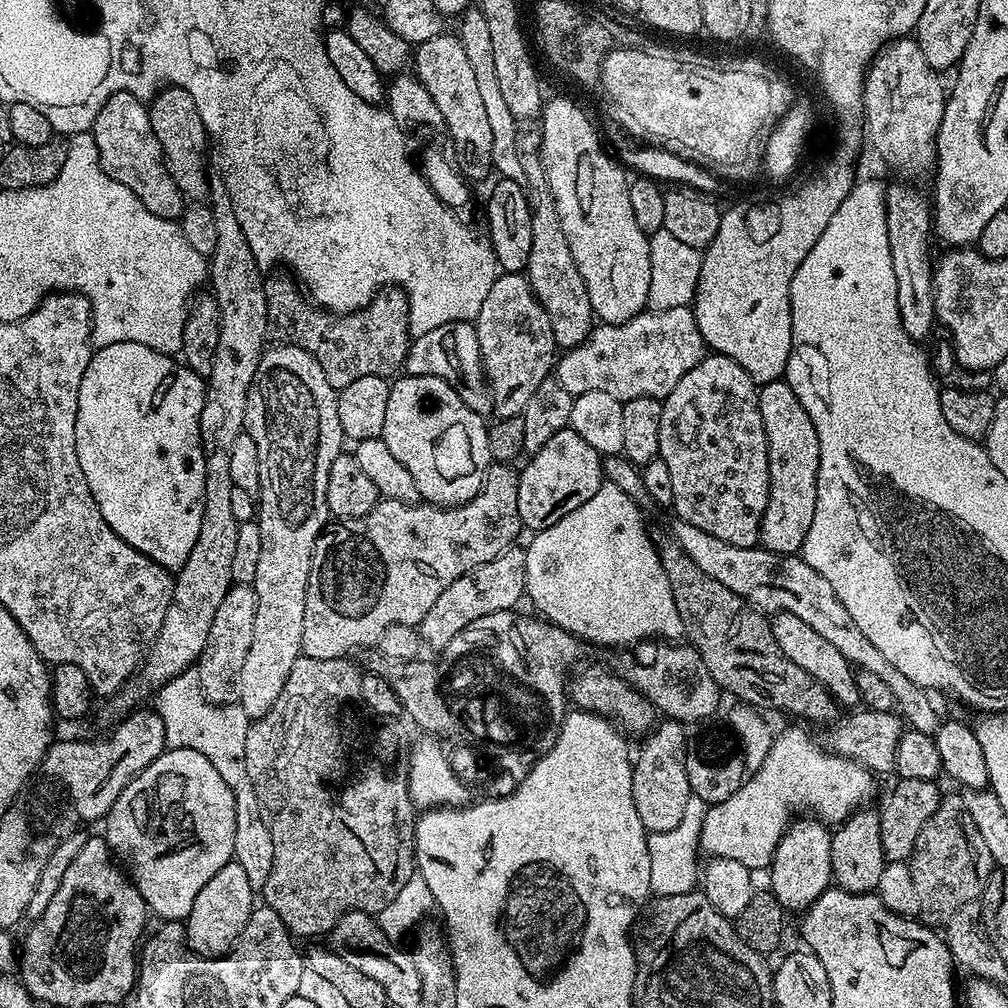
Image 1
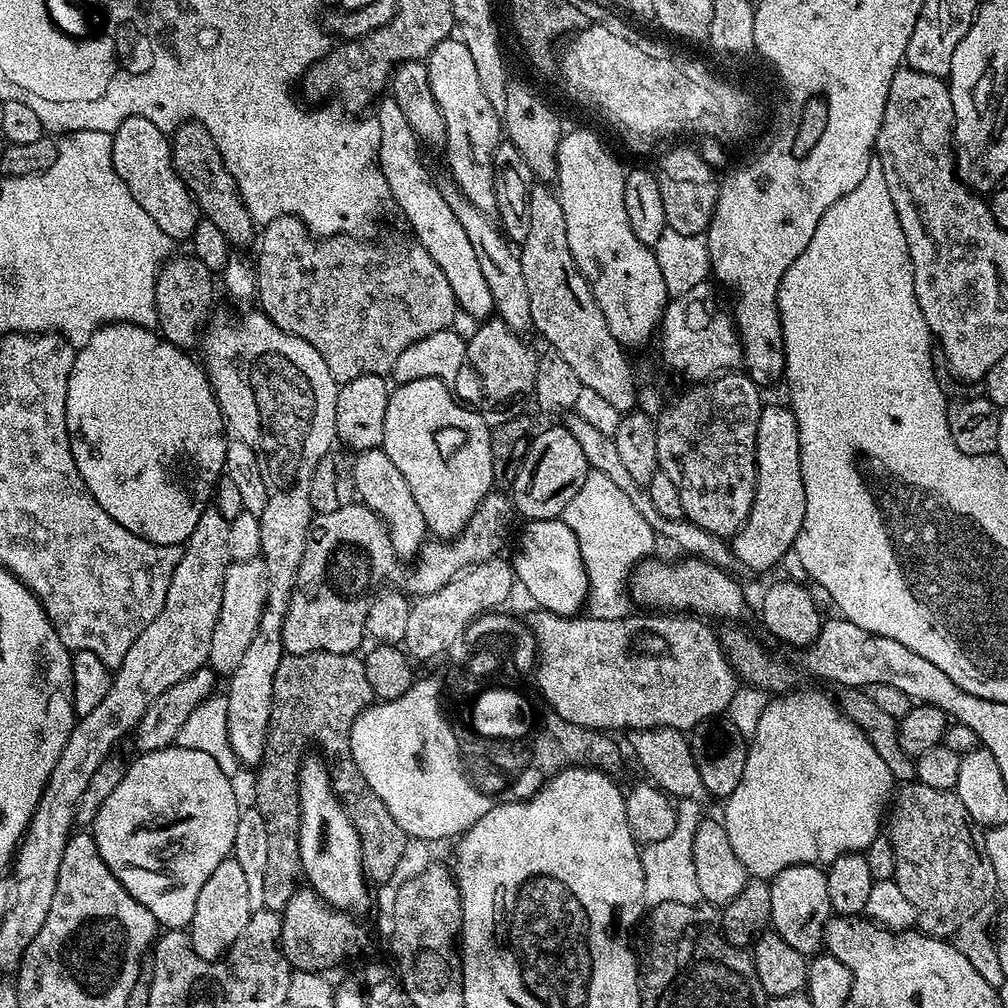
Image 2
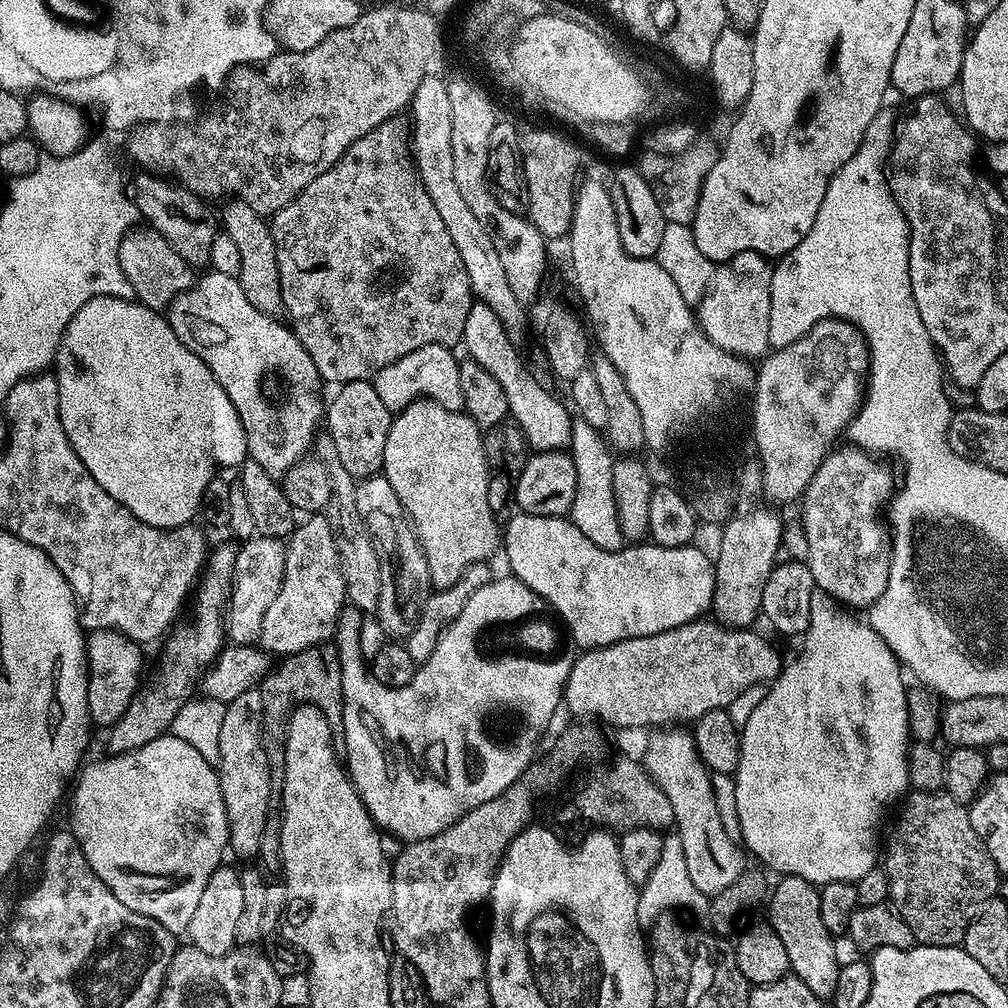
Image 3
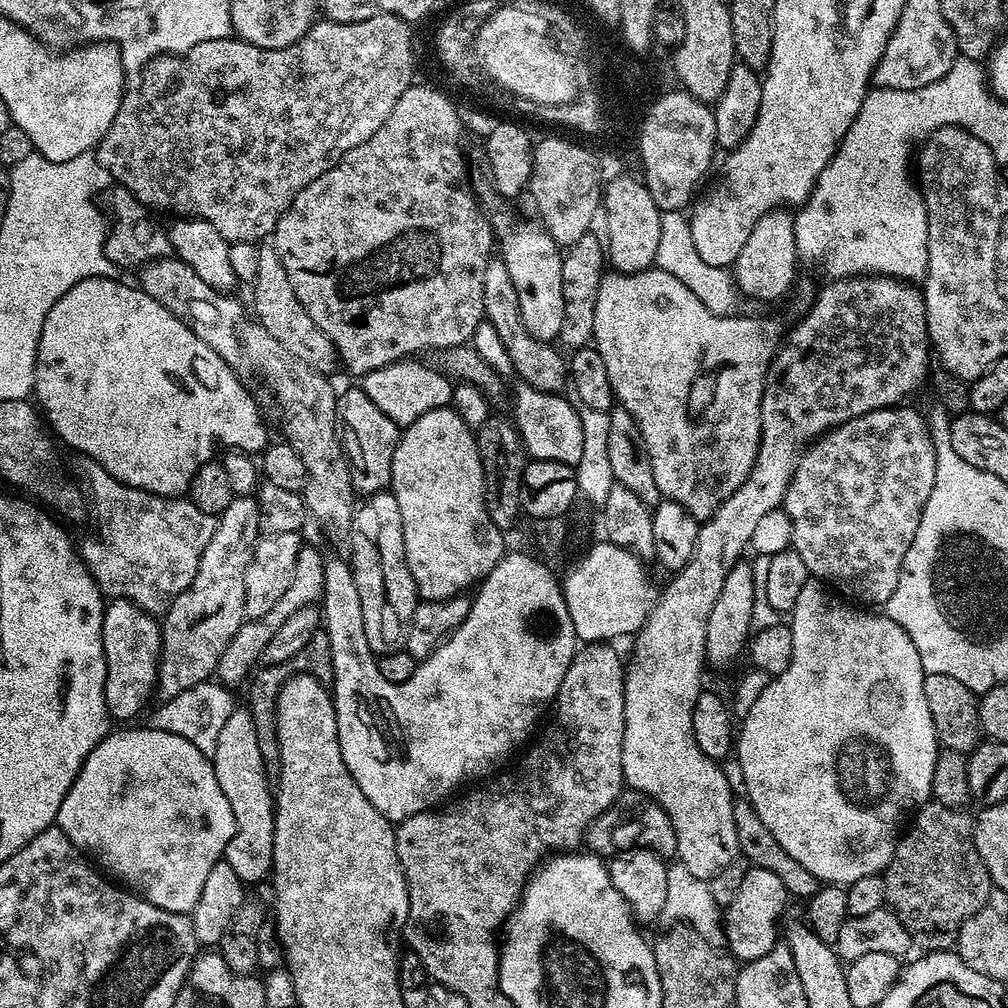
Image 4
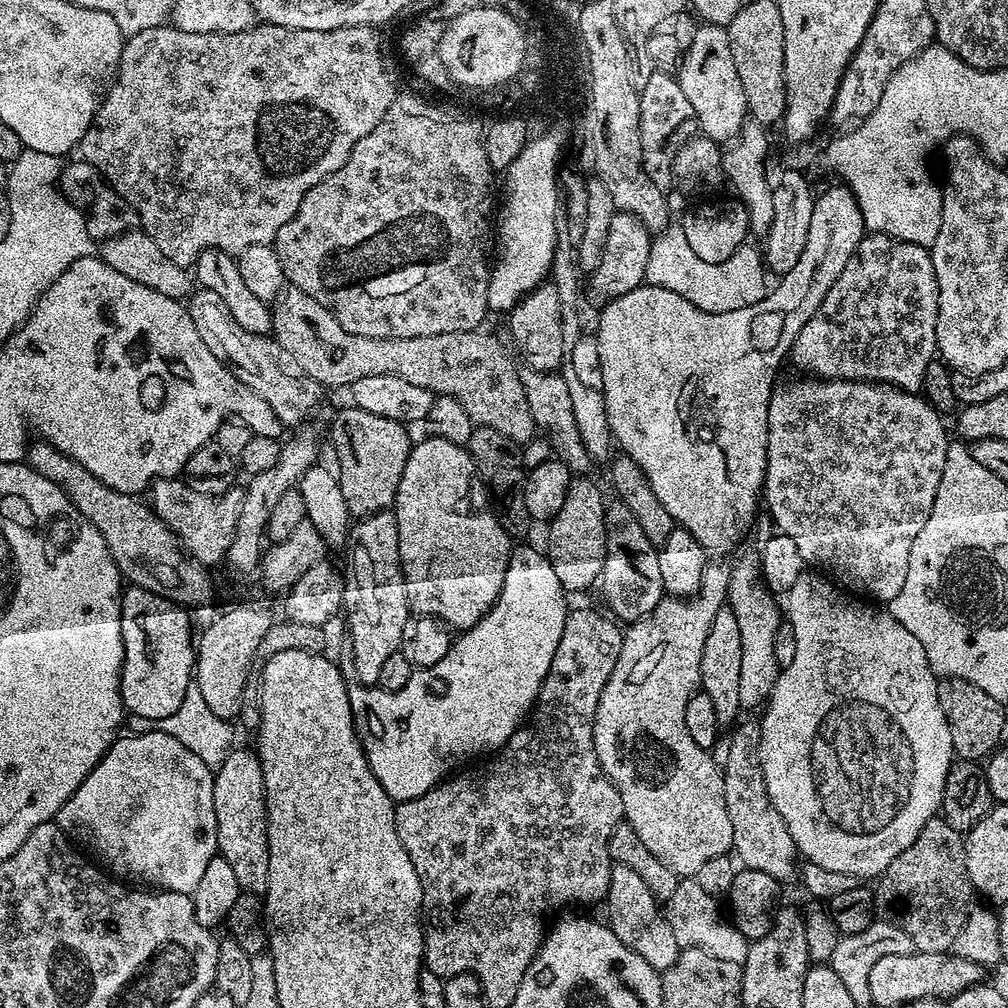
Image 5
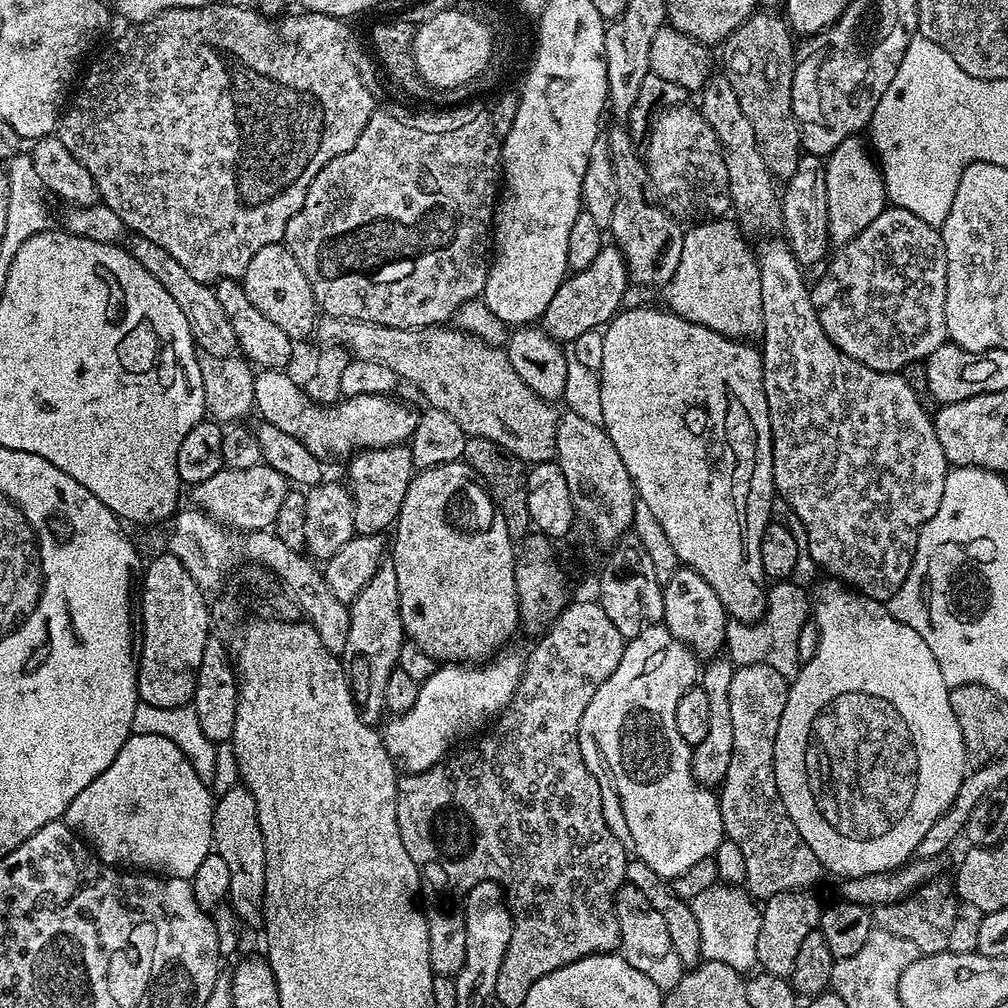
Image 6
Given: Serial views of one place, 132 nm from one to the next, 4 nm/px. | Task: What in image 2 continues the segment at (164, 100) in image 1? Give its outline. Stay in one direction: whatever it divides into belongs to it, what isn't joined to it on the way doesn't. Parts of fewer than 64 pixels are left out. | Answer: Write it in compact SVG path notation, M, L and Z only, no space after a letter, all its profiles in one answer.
M186 120L171 133L170 143L174 170L194 197L203 219L212 222L222 231L233 247L246 246L251 240L253 243L256 225L241 200L241 192L232 177L232 169L222 162L222 154L218 154L218 146L214 146L214 138L210 138L210 130L206 130L206 126L196 120Z

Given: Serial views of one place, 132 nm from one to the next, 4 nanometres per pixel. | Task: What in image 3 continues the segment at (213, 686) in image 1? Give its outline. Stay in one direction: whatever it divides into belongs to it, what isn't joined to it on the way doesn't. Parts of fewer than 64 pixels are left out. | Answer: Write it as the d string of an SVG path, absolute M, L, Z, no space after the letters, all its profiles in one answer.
M257 534L236 549L232 593L226 609L226 636L234 644L255 645L260 638L262 618L270 610L270 602L278 598L286 570L286 544L281 537Z

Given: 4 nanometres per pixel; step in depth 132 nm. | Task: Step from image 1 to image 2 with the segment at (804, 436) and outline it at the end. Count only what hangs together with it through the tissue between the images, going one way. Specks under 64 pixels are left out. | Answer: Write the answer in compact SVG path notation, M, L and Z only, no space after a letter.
M772 404L761 407L758 418L758 434L756 435L756 489L752 509L746 522L736 535L731 537L730 547L737 565L749 568L752 572L764 572L772 568L790 549L798 538L798 530L802 530L802 518L806 518L806 486L802 482L802 462L800 461L800 431L796 416L791 407Z

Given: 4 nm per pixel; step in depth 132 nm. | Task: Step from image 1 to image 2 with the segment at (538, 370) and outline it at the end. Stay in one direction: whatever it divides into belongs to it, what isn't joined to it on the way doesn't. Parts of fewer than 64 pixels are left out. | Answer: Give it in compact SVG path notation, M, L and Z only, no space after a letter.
M489 318L477 323L476 332L466 342L466 364L470 369L476 371L476 376L480 379L480 388L484 391L484 396L492 404L512 404L515 400L524 400L533 395L536 390L536 358L537 349L532 349L517 333L506 326L499 318Z

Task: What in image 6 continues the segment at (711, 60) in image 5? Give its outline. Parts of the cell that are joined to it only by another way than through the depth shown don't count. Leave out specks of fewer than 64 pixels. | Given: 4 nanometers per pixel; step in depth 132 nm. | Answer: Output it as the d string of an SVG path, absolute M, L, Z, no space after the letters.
M722 74L713 75L700 89L698 99L700 112L720 143L722 162L726 166L728 193L732 199L731 211L740 231L749 237L756 236L755 238L779 233L782 228L781 197L778 195L778 188L772 185L775 184L774 177L766 170L762 154L758 154L750 118L742 114L742 106L738 106L738 94L734 94L734 86L730 86L730 82Z

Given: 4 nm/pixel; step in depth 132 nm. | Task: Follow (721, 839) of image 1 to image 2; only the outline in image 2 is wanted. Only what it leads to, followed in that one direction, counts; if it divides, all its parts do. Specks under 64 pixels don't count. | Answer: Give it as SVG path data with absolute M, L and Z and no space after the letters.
M800 686L769 699L766 710L762 710L762 718L758 718L758 728L754 730L754 734L748 740L746 770L742 770L742 778L738 781L738 786L734 786L734 790L723 801L722 823L726 830L726 838L730 838L730 846L733 848L734 854L738 854L738 862L742 862L749 877L771 881L772 877L777 876L779 872L795 864L827 866L834 862L834 858L838 858L842 854L863 853L870 846L870 842L874 842L874 838L881 835L882 817L889 807L893 792L894 781L890 770L886 767L886 762L882 762L882 754L878 754L878 750L874 750L870 738L866 738L864 731L853 720L844 716L833 697L831 700L826 693L819 692L816 688Z

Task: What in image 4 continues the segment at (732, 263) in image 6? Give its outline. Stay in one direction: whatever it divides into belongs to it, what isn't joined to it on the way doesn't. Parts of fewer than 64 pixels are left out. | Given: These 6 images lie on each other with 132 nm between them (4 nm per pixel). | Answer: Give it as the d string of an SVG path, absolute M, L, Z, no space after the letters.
M661 212L662 235L658 237L658 254L656 255L655 267L661 268L666 274L674 274L678 282L683 282L688 289L695 294L698 302L706 306L719 316L731 316L737 311L735 275L728 268L710 266L710 262L702 262L698 258L698 250L694 250L694 238L688 225L689 217L684 212Z

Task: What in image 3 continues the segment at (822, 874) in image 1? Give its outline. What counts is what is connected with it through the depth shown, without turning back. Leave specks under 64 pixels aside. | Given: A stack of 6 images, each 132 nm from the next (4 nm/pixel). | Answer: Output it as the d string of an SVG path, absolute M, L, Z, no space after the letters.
M781 875L777 880L780 881L774 884L766 900L767 923L786 948L791 975L806 982L806 986L810 986L816 996L831 997L836 988L841 961L836 960L836 944L832 941L835 940L834 934L826 926L826 922L822 922L820 888L801 876Z

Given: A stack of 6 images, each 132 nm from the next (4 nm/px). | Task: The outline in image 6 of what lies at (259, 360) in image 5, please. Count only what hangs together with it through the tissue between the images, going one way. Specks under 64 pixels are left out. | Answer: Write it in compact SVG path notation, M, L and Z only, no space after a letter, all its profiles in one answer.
M133 235L131 239L126 244L128 253L138 262L142 262L142 266L146 266L146 270L150 270L150 274L154 274L158 282L162 282L162 287L168 291L170 298L178 302L182 314L186 314L186 322L190 326L197 349L210 356L233 355L237 351L234 330L230 330L230 322L218 303L215 287L198 282L198 278L192 277L173 256L166 254L162 246L150 242L144 236Z

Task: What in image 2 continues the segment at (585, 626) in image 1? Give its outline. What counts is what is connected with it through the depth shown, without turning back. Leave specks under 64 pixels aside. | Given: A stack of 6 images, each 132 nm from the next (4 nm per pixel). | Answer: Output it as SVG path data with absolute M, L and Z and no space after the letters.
M589 471L586 482L582 482L582 490L570 498L570 506L566 506L562 519L570 530L574 530L588 575L587 615L624 619L634 608L628 585L632 570L641 560L649 559L655 553L652 552L658 545L655 530L611 478L593 471Z

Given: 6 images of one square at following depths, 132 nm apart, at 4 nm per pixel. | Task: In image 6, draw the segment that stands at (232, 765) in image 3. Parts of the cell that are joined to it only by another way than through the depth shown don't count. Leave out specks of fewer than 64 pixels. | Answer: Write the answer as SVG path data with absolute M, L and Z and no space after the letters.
M237 786L219 793L212 810L212 838L214 851L230 866L231 903L259 905L266 886L266 850L258 826L258 810L247 788Z

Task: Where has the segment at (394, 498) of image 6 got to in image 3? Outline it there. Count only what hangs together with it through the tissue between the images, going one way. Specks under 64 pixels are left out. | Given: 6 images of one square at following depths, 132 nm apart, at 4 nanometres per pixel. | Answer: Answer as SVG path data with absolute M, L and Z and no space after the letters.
M371 379L352 380L333 392L336 393L332 400L330 396L326 404L326 432L332 437L342 466L357 478L377 475L384 467L386 438L390 434L393 413L382 406L382 398L378 398L378 390L374 390Z

